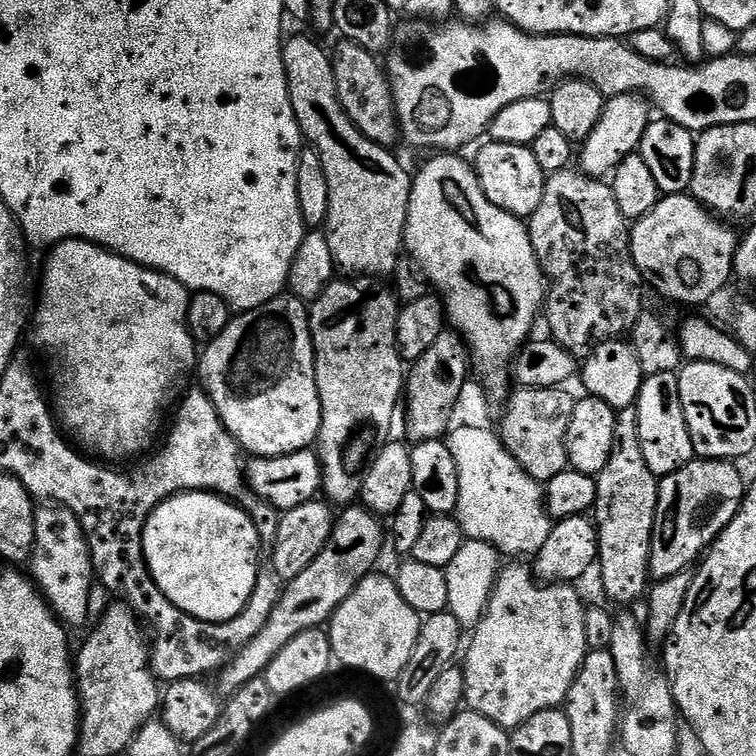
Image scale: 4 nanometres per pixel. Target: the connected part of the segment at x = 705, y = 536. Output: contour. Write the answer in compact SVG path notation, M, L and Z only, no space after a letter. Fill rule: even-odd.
M694 458L686 466L659 481L648 567L648 575L653 581L665 580L679 572L689 571L707 553L722 530L730 526L738 514L746 491L746 483L736 468L739 467L735 463L726 460Z

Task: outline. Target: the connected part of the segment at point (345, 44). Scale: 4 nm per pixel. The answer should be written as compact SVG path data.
M341 39L336 52L331 53L332 69L334 70L334 82L338 86L338 102L342 102L342 110L354 122L354 126L366 138L370 138L375 144L392 146L395 140L401 139L400 121L396 118L396 102L392 97L392 87L388 81L387 71L382 67L375 55L367 52L362 46L358 46L353 40Z

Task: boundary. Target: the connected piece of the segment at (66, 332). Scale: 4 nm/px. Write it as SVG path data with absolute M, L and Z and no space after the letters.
M61 240L49 252L52 253L49 254L48 261L44 264L44 281L40 284L40 305L36 308L36 325L32 328L32 336L36 339L37 346L44 348L45 354L48 355L48 364L52 367L52 384L56 387L55 419L58 421L59 427L85 453L104 462L128 460L131 456L136 456L151 446L152 439L155 438L156 431L159 430L160 423L164 420L164 411L168 407L171 409L177 399L176 387L179 386L180 379L191 368L193 371L194 365L197 363L198 345L188 332L189 289L185 288L182 282L170 278L164 272L143 268L140 264L135 264L133 260L128 260L125 256L119 256L116 252L102 248L98 244L92 244L88 240Z

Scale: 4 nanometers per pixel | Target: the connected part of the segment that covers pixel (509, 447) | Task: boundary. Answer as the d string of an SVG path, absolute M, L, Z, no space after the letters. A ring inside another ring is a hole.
M517 387L506 401L508 409L504 421L498 427L498 435L504 448L521 464L530 478L546 482L554 474L562 474L568 467L566 454L566 430L570 426L570 414L574 414L577 397L568 393L567 387L521 388Z

